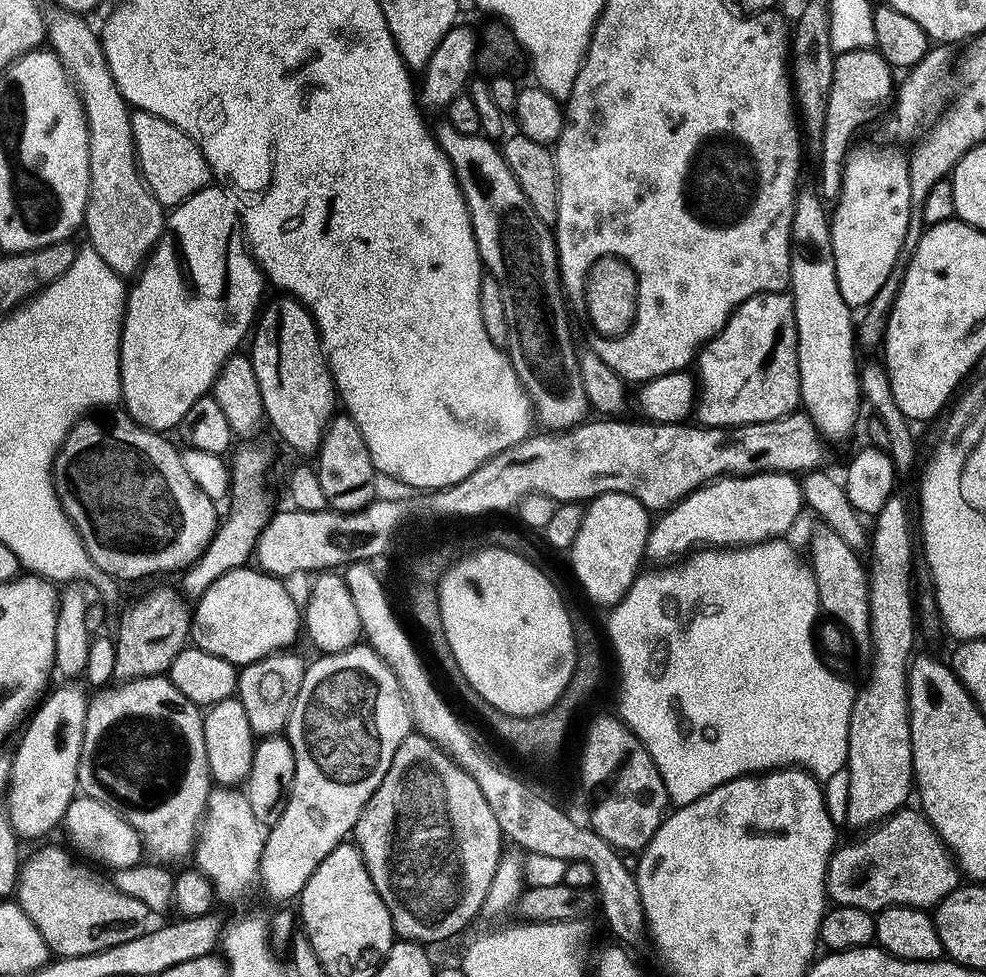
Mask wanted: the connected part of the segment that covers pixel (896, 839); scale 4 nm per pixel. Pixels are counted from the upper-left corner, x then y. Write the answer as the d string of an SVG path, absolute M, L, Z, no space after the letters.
M905 806L861 836L864 836L861 840L852 840L849 844L841 843L828 860L826 896L833 905L858 906L858 910L866 910L873 914L882 911L883 908L897 906L932 910L942 902L942 898L946 898L962 883L962 873L956 861L952 859L952 853L923 811Z

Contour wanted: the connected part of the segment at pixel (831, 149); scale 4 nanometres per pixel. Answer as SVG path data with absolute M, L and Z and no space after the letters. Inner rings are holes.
M875 47L859 48L857 52L842 52L837 55L834 62L834 82L830 82L826 122L822 133L824 145L820 148L820 185L818 185L818 191L825 201L835 202L840 199L842 178L844 177L844 159L849 154L850 145L853 143L852 135L855 134L856 128L862 127L867 120L874 119L887 104L889 107L894 96L892 75L894 75L892 65L886 62L884 55Z

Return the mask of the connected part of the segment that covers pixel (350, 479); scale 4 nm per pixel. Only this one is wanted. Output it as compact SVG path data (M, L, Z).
M347 414L333 415L320 441L318 457L320 466L318 473L322 490L325 492L327 507L334 512L359 512L373 500L377 499L376 479L378 473L370 450L366 446L366 438L362 438L362 430Z

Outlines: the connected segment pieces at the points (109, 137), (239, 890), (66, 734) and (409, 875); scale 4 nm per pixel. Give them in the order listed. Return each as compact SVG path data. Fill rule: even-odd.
M56 10L46 20L46 40L51 51L64 63L76 93L84 103L84 113L88 119L88 141L90 142L90 186L88 187L88 205L84 215L83 227L88 228L87 243L122 278L139 273L151 251L160 241L164 232L166 212L162 205L152 196L151 190L144 182L137 165L135 143L131 134L130 105L118 90L112 72L108 69L108 59L104 56L101 37L87 24L83 15L67 10Z
M213 787L208 796L208 806L204 809L204 819L201 823L199 833L196 838L196 847L194 849L194 860L197 860L198 868L212 881L212 887L215 888L215 895L222 901L236 900L243 892L248 892L257 883L260 875L260 859L264 849L265 829L254 818L250 810L250 802L244 797L243 791L235 787Z
M64 682L64 685L47 693L29 717L20 744L12 756L11 778L8 780L8 817L12 829L19 839L40 838L65 819L69 804L76 797L79 789L77 778L81 760L81 746L85 738L86 710L88 694L76 684Z
M421 734L408 735L402 742L402 746L398 746L398 750L394 750L394 762L390 762L390 770L386 770L386 778L382 778L382 786L378 786L378 790L374 790L370 802L366 802L354 829L354 843L362 854L366 870L370 874L382 902L386 902L386 906L390 910L395 935L401 940L414 940L425 946L433 946L432 944L438 943L439 940L448 940L451 936L458 935L479 914L480 908L482 912L487 905L488 891L496 877L502 853L500 840L502 841L502 833L498 821L494 818L494 813L490 810L485 795L479 790L478 782L458 762L452 760L439 745Z

